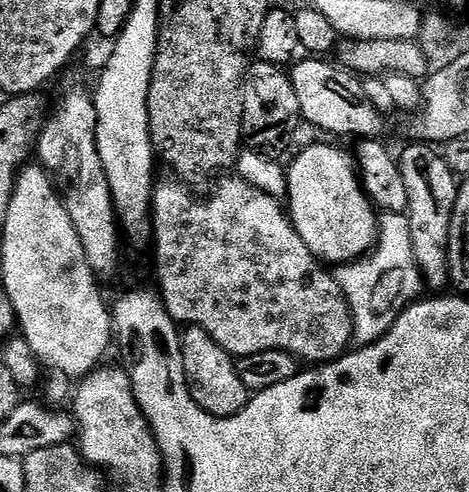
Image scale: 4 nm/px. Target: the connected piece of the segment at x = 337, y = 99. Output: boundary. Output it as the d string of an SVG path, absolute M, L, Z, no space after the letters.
M325 59L305 60L309 61L298 60L291 69L302 118L310 121L315 128L334 133L337 137L380 138L386 118L373 106L371 99L367 99L367 91L363 91L361 86L362 78L340 64L328 65Z

